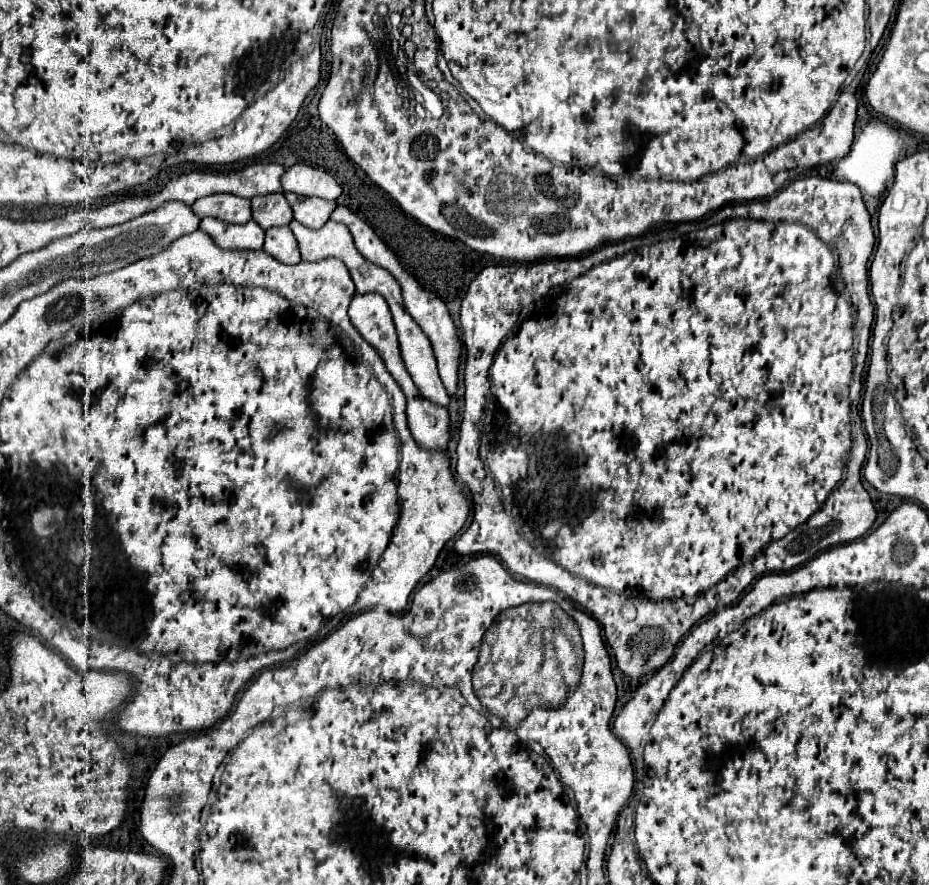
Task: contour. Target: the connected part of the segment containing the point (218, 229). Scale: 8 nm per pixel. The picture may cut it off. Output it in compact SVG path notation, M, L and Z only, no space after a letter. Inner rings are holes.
M202 218L200 230L208 232L214 242L220 242L222 248L230 250L256 250L264 244L264 228L250 220L240 226L232 226L228 222L220 222L218 218Z

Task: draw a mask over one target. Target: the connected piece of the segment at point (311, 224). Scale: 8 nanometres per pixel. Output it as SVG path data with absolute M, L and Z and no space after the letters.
M286 192L284 196L294 210L294 218L306 228L322 228L336 208L336 202L328 202L316 196L300 196L292 192Z

